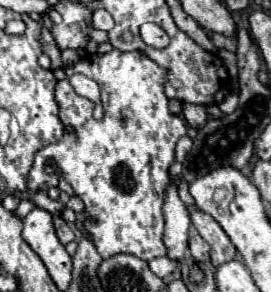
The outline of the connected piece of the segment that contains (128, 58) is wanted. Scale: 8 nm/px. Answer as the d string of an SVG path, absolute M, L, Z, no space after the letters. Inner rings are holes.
M111 50L109 54L89 54L89 56L81 58L77 64L67 66L67 68L65 68L65 78L59 80L57 86L55 86L55 100L57 100L57 104L59 104L59 118L61 118L61 124L63 124L63 128L65 128L65 134L63 134L63 138L61 138L57 144L45 146L45 148L41 148L41 150L35 154L35 162L33 162L31 170L29 170L27 186L29 186L29 190L37 192L37 190L47 190L51 187L56 187L60 177L67 180L69 186L73 188L73 192L83 200L87 218L95 218L95 222L93 222L93 220L85 220L85 228L87 228L87 232L93 236L93 244L95 244L95 248L99 250L99 254L101 254L103 258L111 258L111 256L123 252L123 254L133 254L133 256L137 256L137 258L149 262L149 244L161 244L161 222L165 222L165 218L163 218L163 194L165 194L165 188L167 188L167 184L169 184L169 166L171 166L173 160L175 160L175 146L177 146L179 138L187 134L185 122L183 122L179 116L173 116L173 114L169 112L169 108L167 108L167 98L165 98L165 92L163 92L165 80L167 80L167 70L161 68L161 66L159 66L157 62L153 62L151 58L147 58L145 54L141 54L141 52ZM77 72L81 72L81 74L93 78L93 80L99 84L99 88L101 88L101 106L103 106L103 110L105 110L105 118L103 118L103 120L95 120L95 118L91 116L91 112L93 112L93 102L87 100L87 98L83 98L83 96L79 96L79 94L73 90L73 86L69 84L69 76L73 76L73 74L77 74ZM49 159L53 159L59 164L59 168L61 168L60 174L50 175L45 171L45 164Z

